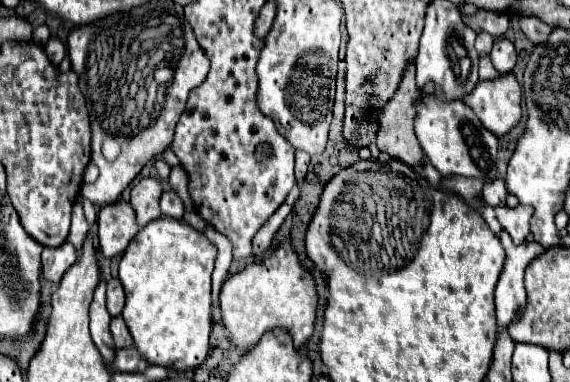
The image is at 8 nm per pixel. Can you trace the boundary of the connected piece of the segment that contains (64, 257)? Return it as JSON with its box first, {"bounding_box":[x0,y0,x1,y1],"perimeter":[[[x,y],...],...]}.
{"bounding_box":[42,242,78,284],"perimeter":[[[64,242],[56,248],[44,248],[42,250],[42,274],[48,282],[58,284],[64,276],[64,272],[78,260],[78,252],[70,242]]]}

